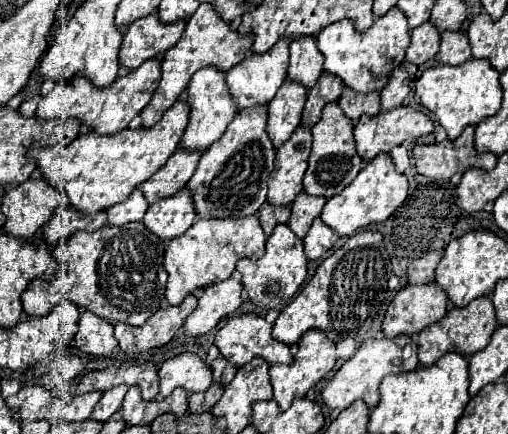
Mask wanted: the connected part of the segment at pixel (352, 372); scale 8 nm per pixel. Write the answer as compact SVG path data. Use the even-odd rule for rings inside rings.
M398 335L394 339L388 339L388 337L374 337L374 339L366 339L360 349L356 351L354 357L350 357L340 369L338 373L330 379L330 383L324 387L322 391L322 397L324 397L324 403L330 407L330 409L346 409L352 401L356 399L362 399L370 409L376 407L378 403L378 385L380 385L380 379L384 375L390 375L390 373L402 373L402 371L412 371L416 369L418 365L418 355L414 351L414 341L408 337L408 335ZM410 345L412 347L412 353L408 359L404 359L404 347Z

